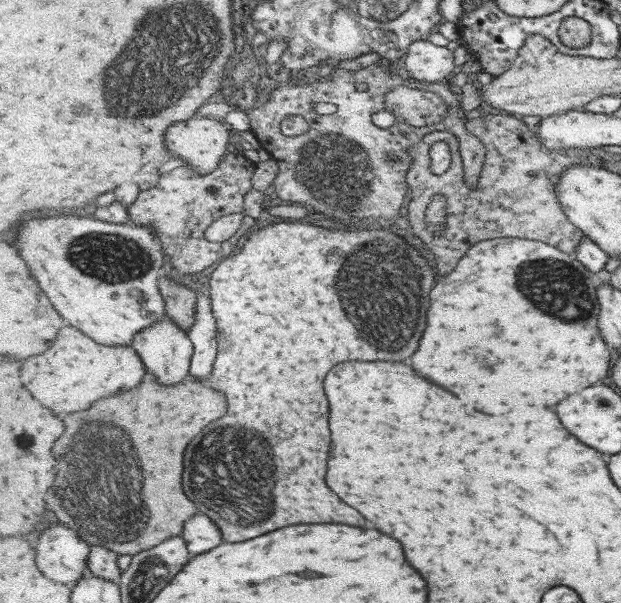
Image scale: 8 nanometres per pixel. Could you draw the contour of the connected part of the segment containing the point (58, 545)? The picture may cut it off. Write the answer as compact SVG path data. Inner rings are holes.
M61 523L61 525L47 529L43 535L39 535L34 546L36 551L39 551L39 557L37 557L39 569L43 571L43 575L47 575L49 579L57 583L73 587L79 582L79 579L83 579L89 570L87 561L91 553L91 544L65 524Z

